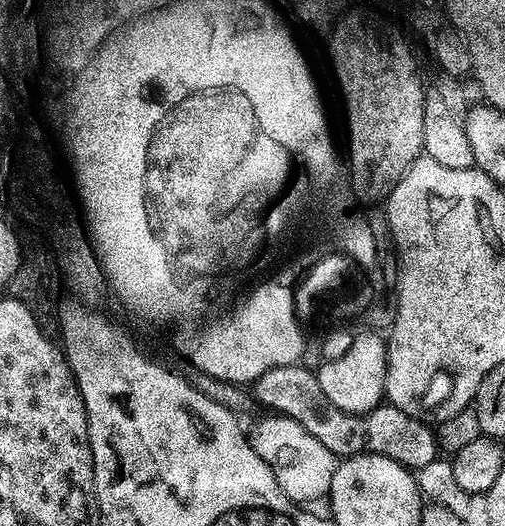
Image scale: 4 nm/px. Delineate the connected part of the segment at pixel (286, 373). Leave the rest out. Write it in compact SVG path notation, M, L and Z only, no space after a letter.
M302 365L281 366L264 372L264 376L260 376L252 384L252 397L255 403L259 407L267 406L270 409L267 411L273 412L275 415L296 420L296 424L300 424L300 428L304 428L304 432L308 432L308 436L316 436L316 440L320 440L320 444L324 444L324 448L328 448L328 452L338 455L339 459L351 458L357 454L388 456L388 460L396 460L401 466L416 472L420 468L424 468L424 464L432 464L432 460L439 457L440 451L438 443L435 441L435 431L431 427L426 427L421 422L421 417L400 412L400 408L389 404L380 404L369 414L361 416L348 414L340 408L336 408L336 404L332 404L328 400L328 396L324 396L324 388L320 388L317 373Z

